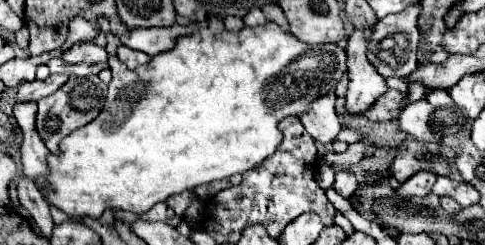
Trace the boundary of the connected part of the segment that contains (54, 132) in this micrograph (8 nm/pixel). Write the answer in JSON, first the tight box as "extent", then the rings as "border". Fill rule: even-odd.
{"extent":[36,75,108,155],"border":[[[90,75],[90,77],[84,77],[84,79],[70,77],[56,93],[38,101],[36,129],[38,129],[42,141],[46,143],[46,147],[50,149],[52,155],[60,153],[60,141],[68,133],[72,133],[78,127],[88,125],[90,121],[94,121],[98,117],[98,113],[104,107],[104,101],[106,101],[106,89],[108,89],[108,85],[102,83],[98,75]]]}

